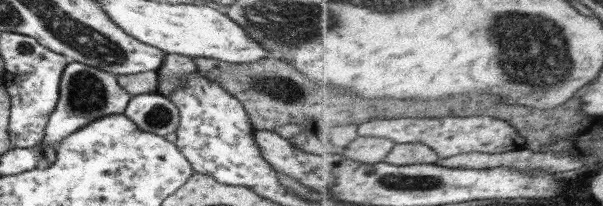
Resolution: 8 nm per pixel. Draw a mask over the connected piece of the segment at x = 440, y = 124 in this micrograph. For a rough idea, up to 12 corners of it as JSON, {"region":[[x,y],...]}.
{"region":[[401,118],[357,136],[423,142],[441,158],[527,147],[515,126],[487,118]]}

